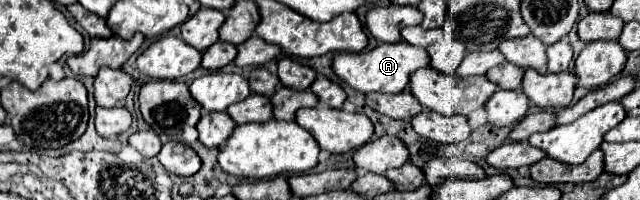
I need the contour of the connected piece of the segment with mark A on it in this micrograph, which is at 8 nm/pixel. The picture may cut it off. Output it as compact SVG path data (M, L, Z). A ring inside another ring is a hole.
M405 41L391 43L391 45L377 45L373 51L361 51L361 53L335 53L333 59L333 71L335 75L345 81L349 87L361 91L361 93L401 93L409 85L409 75L421 67L429 65L429 55L425 49L409 45Z

